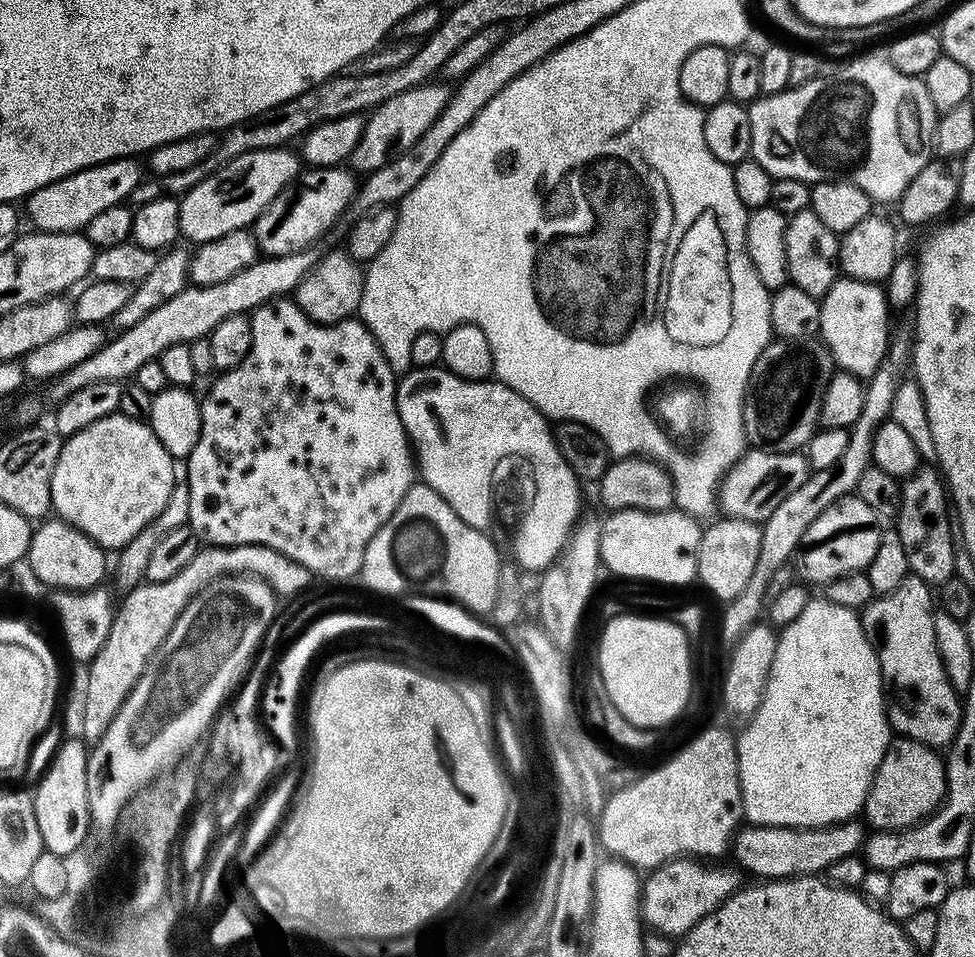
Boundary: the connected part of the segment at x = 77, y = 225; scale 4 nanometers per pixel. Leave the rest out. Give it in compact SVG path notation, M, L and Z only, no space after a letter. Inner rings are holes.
M119 156L116 160L108 160L105 164L95 164L89 168L83 168L66 178L58 178L54 182L34 190L26 198L26 205L28 204L27 223L29 220L32 223L29 225L38 232L80 232L84 230L87 224L94 223L103 212L118 207L123 200L127 201L131 197L132 192L139 186L142 179L142 173L136 163L135 159Z

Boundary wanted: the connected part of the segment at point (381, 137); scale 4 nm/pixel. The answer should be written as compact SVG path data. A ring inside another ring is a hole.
M436 83L419 84L417 88L411 88L402 94L394 94L394 98L371 109L370 115L364 121L364 129L358 144L354 146L350 157L350 168L353 173L367 174L386 166L386 162L390 162L394 157L409 152L414 142L418 142L418 138L422 138L422 134L426 134L426 130L434 126L438 114L447 106L450 95L447 83Z

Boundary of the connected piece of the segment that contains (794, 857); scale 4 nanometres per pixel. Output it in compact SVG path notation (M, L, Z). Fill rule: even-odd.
M856 818L843 820L841 824L828 824L825 828L779 828L755 822L747 826L737 831L730 845L730 856L745 873L753 872L764 882L790 880L797 876L819 877L827 873L834 862L857 855L866 839L865 825Z

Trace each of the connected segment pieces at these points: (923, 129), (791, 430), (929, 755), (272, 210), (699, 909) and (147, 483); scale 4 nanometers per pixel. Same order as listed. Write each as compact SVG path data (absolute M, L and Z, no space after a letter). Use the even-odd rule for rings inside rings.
M880 54L880 56L860 56L857 60L850 61L845 68L838 69L833 76L824 74L805 84L789 86L783 92L773 96L761 95L760 99L753 100L751 104L747 105L747 110L750 114L751 159L760 163L775 179L798 179L809 186L824 181L848 181L864 191L872 202L881 200L882 203L888 204L891 200L892 203L899 201L900 195L906 190L906 186L910 186L910 181L917 176L918 170L922 170L922 166L926 166L934 156L932 139L934 138L938 113L934 102L930 102L930 90L926 90L921 77L902 74L902 70L898 70L892 65L887 55L884 54Z
M801 338L773 339L766 346L766 350L762 350L762 354L758 354L758 362L754 362L754 370L748 379L748 392L744 396L744 428L747 436L747 443L757 448L766 448L769 452L800 452L810 442L810 438L821 427L820 407L823 404L823 396L826 394L827 386L831 381L834 373L834 361L831 350L820 338Z
M893 739L874 774L868 797L864 800L863 819L869 825L872 823L871 827L876 830L908 828L932 815L944 800L944 791L947 789L944 760L937 749L917 740Z
M305 167L252 223L250 231L257 249L264 256L285 256L313 247L319 236L326 235L339 222L340 216L342 220L356 196L357 187L357 177L347 167Z
M677 858L651 869L647 873L648 881L647 878L643 881L640 894L643 923L652 932L661 932L663 936L687 936L695 924L723 906L742 887L741 873L735 867L719 868L716 864L719 863L705 862L700 858Z
M113 414L94 422L94 426L86 426L78 434L67 437L63 441L58 462L54 466L54 474L50 482L52 495L52 512L59 519L86 534L105 550L119 550L124 547L162 506L166 506L166 498L170 498L170 490L176 485L178 473L174 458L158 442L151 427L143 420L131 420L121 414Z

